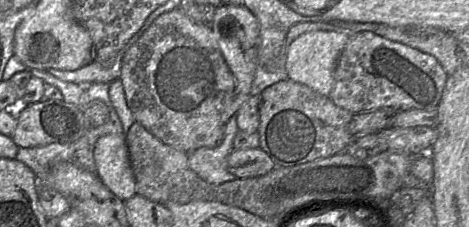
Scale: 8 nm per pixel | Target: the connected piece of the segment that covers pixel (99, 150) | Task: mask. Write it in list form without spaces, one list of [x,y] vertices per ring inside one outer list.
[[[125,134],[101,136],[93,150],[96,174],[118,198],[128,200],[136,194]]]

